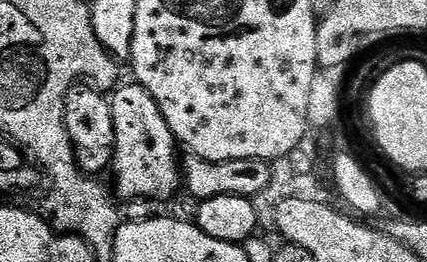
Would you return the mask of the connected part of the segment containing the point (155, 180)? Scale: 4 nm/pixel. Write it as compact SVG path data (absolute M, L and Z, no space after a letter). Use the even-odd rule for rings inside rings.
M134 82L125 84L116 87L110 97L115 127L114 191L123 202L167 200L181 188L181 155L175 135L169 130L169 122L165 122L157 102L153 102L153 94Z

